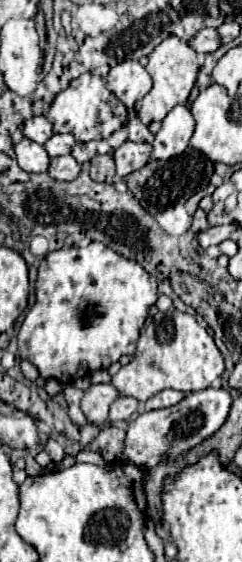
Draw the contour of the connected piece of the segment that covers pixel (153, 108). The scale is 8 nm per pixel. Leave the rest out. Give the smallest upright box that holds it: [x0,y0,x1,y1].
[138,37,200,125]

